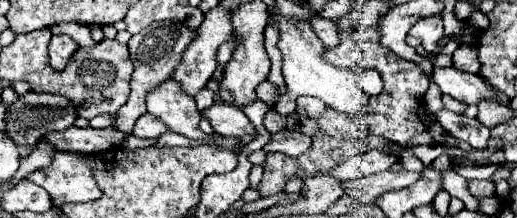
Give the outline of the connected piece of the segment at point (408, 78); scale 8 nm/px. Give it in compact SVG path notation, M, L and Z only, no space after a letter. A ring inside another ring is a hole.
M360 28L354 32L344 32L340 44L332 50L326 50L324 56L356 56L356 64L360 64L362 68L350 68L350 70L360 72L368 66L376 68L384 76L384 90L378 96L370 98L370 102L356 116L344 116L328 108L326 114L316 120L320 128L326 132L326 136L312 138L310 150L304 152L302 156L290 158L280 152L269 152L264 164L264 176L258 186L260 196L272 196L282 192L286 182L294 176L314 178L334 170L338 164L346 162L350 156L364 152L362 138L366 138L368 134L384 136L404 148L412 148L420 144L442 144L446 138L446 130L438 126L438 122L426 108L422 108L422 96L428 90L428 78L422 74L422 70L414 62L398 58L394 52L388 52L388 48L380 44L380 28Z

